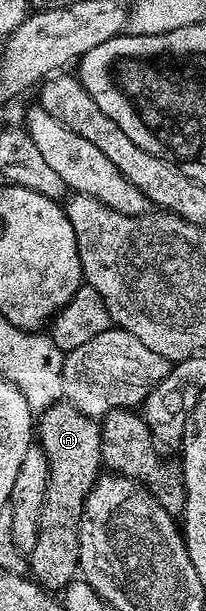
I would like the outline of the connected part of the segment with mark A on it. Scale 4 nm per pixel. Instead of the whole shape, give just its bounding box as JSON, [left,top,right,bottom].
[28,401,102,591]

